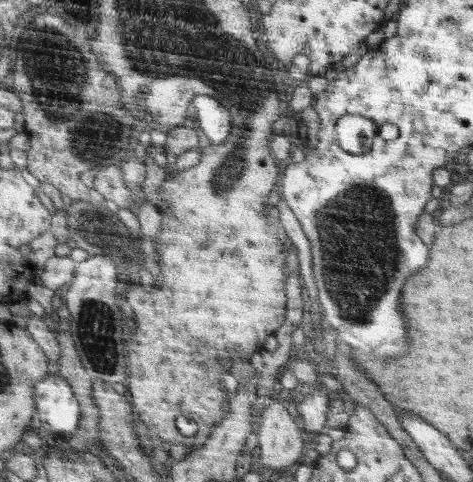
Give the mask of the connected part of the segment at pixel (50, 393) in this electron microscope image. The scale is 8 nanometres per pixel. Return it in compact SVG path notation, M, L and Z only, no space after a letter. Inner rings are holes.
M59 373L48 374L46 379L37 385L35 395L37 396L37 408L43 426L50 430L57 439L67 441L80 428L83 418L81 402L78 401L75 392L66 377Z

